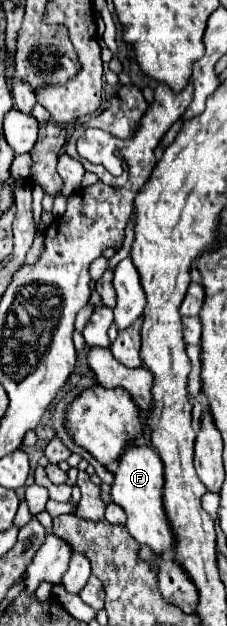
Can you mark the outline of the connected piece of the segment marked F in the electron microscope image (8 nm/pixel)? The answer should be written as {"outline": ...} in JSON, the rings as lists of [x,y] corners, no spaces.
{"outline":[[[129,445],[119,459],[119,469],[115,471],[115,483],[111,485],[111,497],[127,513],[127,529],[141,545],[149,545],[153,551],[175,549],[175,533],[169,525],[163,507],[163,461],[161,457],[145,445]]]}

